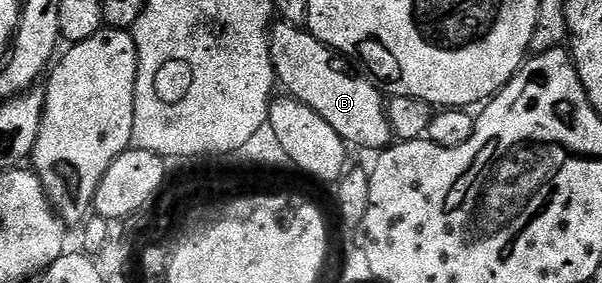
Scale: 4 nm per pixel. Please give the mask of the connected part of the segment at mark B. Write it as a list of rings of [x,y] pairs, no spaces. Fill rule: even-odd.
[[[286,22],[276,23],[271,30],[271,57],[278,83],[282,87],[284,84],[294,99],[317,110],[317,114],[321,114],[321,118],[325,118],[325,122],[329,122],[329,126],[333,126],[333,130],[337,130],[337,134],[342,140],[346,140],[348,145],[355,147],[356,144],[359,148],[382,150],[392,143],[393,135],[387,117],[384,93],[366,75],[351,76],[350,70],[347,69],[348,61],[334,48],[322,44],[306,27]]]

